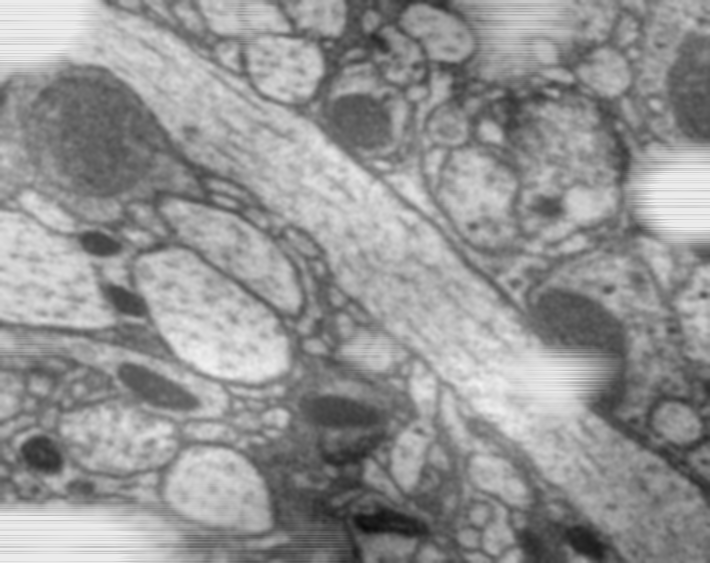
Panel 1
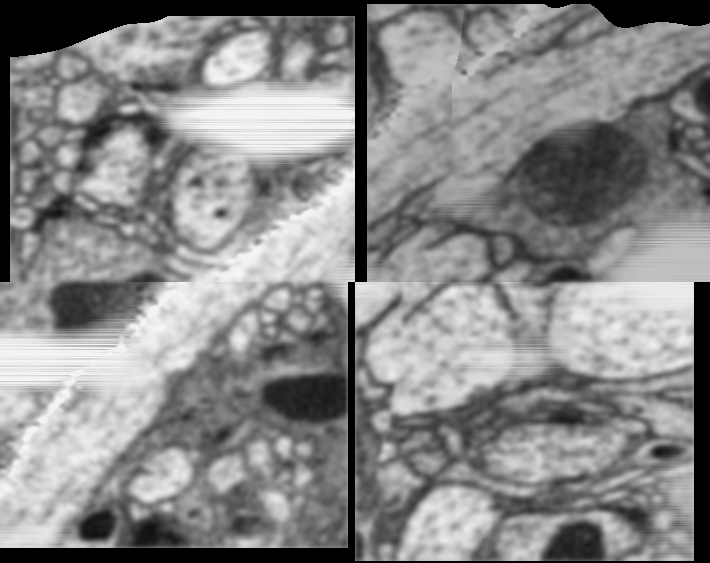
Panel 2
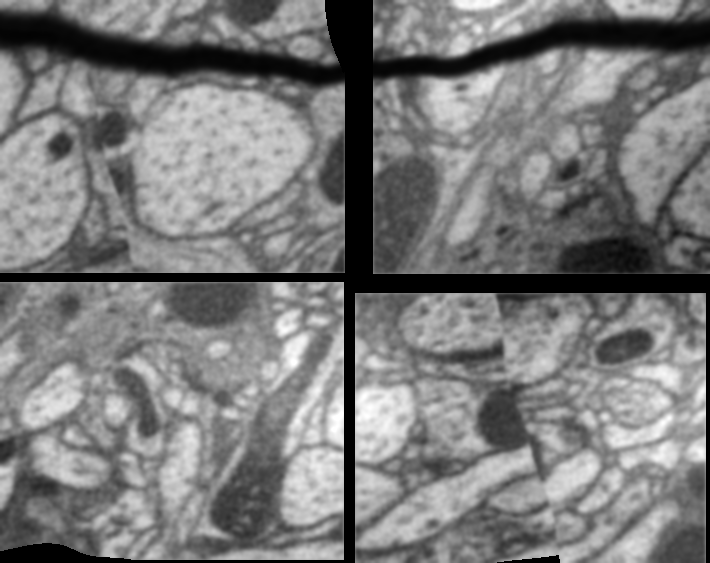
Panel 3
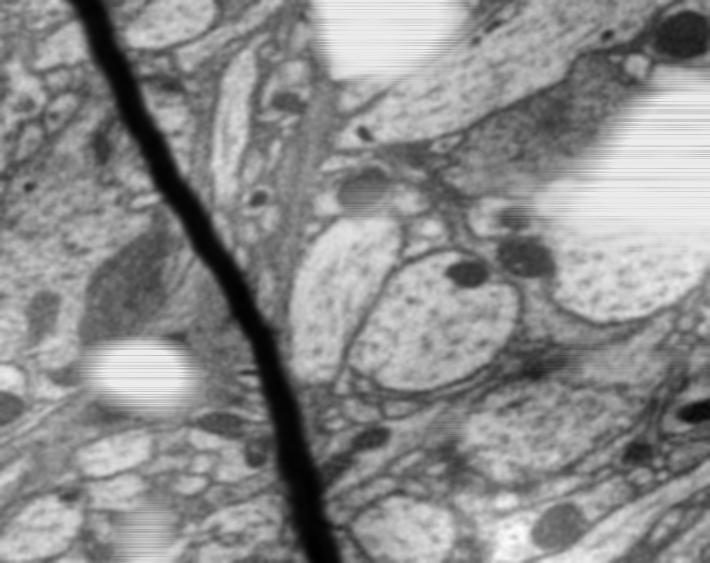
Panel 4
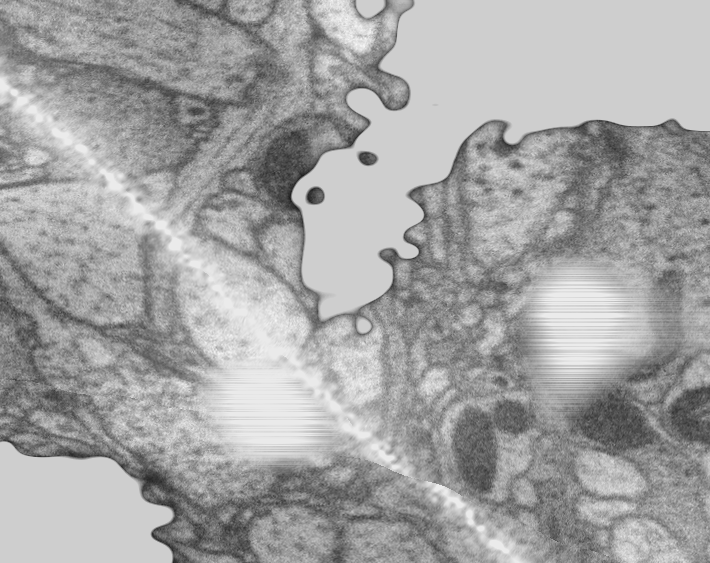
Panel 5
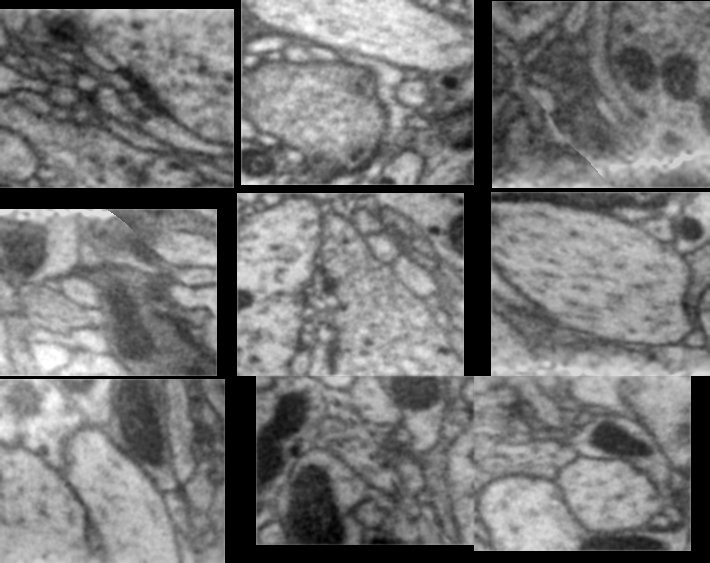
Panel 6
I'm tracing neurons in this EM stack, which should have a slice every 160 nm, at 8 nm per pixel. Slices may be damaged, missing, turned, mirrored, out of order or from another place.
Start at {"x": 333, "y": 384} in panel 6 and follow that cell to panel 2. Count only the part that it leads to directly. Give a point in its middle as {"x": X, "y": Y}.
{"x": 414, "y": 46}

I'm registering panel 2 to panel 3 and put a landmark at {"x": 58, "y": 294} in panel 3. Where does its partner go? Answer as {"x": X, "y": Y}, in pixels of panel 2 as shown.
{"x": 140, "y": 391}

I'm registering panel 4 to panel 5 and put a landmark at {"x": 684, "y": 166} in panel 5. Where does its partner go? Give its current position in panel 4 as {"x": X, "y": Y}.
{"x": 35, "y": 195}

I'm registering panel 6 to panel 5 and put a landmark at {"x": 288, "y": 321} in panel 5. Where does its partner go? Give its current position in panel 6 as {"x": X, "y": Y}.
{"x": 68, "y": 516}

